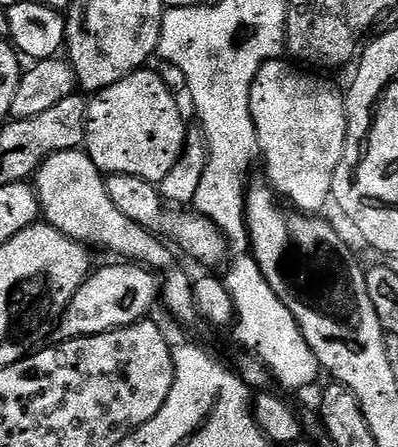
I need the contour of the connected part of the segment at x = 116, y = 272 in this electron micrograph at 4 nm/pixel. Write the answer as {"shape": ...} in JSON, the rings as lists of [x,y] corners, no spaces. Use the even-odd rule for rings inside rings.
{"shape":[[[113,262],[106,268],[90,271],[89,277],[75,290],[75,298],[67,306],[67,310],[61,316],[61,323],[56,325],[55,336],[58,341],[78,340],[95,334],[107,334],[111,330],[126,328],[132,324],[146,319],[153,307],[159,304],[159,276],[156,271],[132,262]]]}

